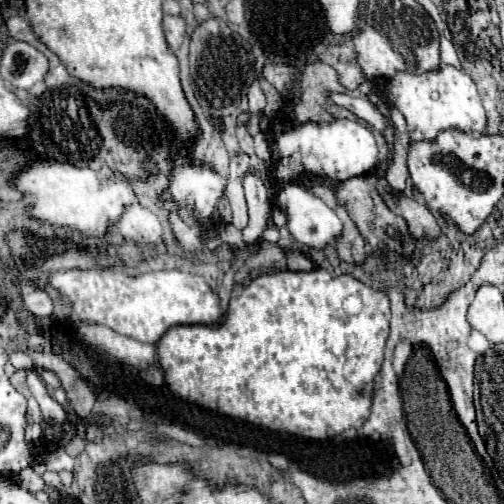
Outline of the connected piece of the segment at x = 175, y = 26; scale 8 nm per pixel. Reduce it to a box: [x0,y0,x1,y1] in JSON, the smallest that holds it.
[164,14,186,52]

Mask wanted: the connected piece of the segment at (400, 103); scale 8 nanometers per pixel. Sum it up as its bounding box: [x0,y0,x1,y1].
[382,66,486,140]

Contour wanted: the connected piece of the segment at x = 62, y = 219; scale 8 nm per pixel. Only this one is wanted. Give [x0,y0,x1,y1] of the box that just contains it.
[12,158,130,238]

